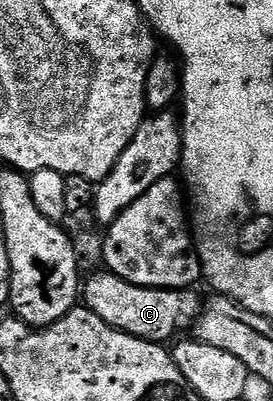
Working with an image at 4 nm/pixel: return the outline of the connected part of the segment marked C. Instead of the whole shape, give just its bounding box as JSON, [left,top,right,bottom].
[83,270,203,342]

